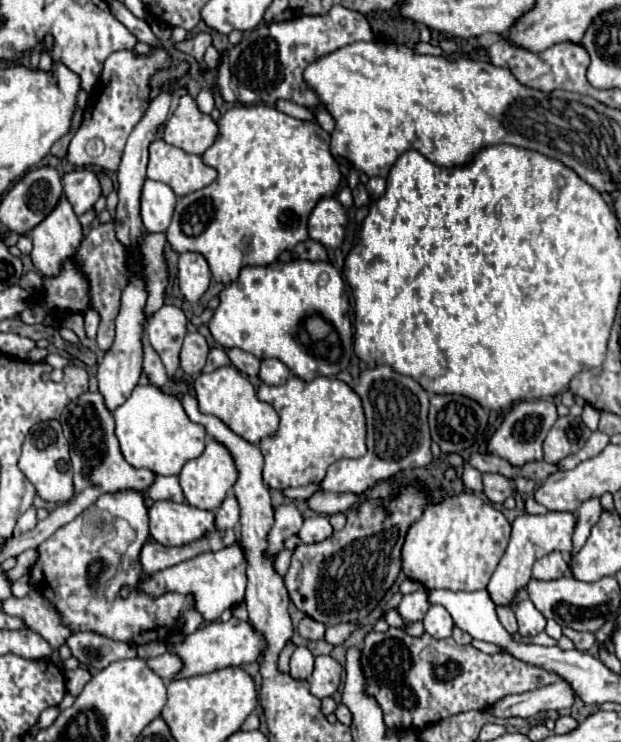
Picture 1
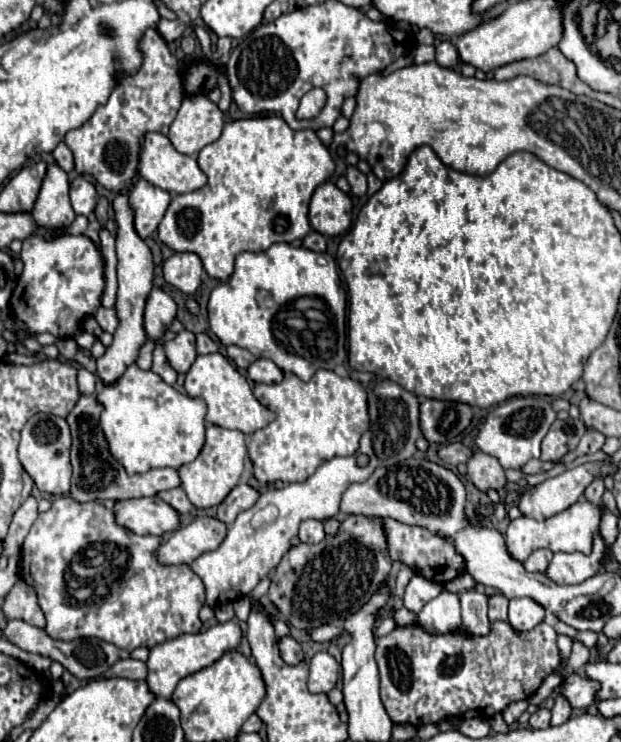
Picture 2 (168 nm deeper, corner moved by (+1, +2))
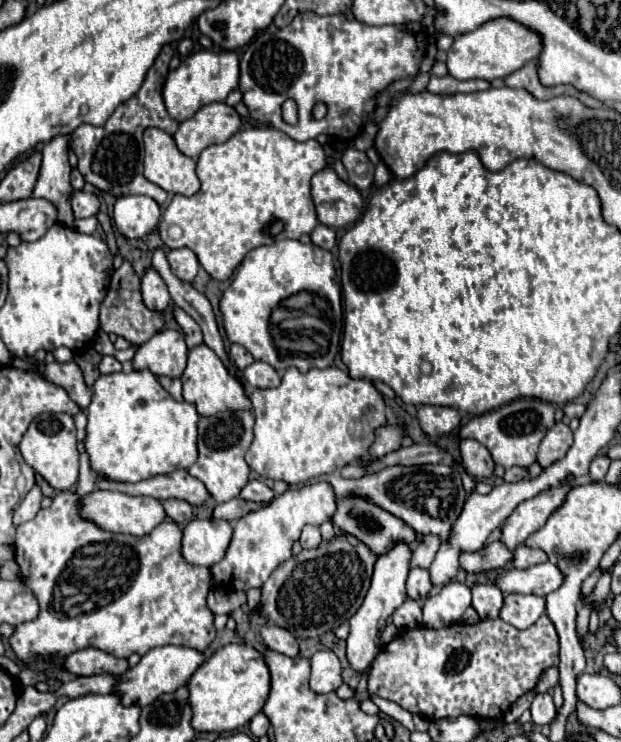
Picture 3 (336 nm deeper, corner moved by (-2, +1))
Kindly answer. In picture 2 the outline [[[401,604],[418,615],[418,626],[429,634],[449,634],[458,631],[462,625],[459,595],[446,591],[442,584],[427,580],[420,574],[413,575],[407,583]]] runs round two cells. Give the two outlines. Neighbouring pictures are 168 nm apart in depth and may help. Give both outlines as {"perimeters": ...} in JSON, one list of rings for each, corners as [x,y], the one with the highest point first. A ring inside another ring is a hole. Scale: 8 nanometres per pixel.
{"perimeters":[[[[415,574],[407,583],[401,604],[404,604],[407,610],[418,615],[421,609],[425,607],[425,604],[439,596],[442,590],[444,590],[442,584],[427,580],[420,574]]],[[[445,589],[418,614],[418,626],[429,634],[449,634],[462,625],[459,595]]]]}

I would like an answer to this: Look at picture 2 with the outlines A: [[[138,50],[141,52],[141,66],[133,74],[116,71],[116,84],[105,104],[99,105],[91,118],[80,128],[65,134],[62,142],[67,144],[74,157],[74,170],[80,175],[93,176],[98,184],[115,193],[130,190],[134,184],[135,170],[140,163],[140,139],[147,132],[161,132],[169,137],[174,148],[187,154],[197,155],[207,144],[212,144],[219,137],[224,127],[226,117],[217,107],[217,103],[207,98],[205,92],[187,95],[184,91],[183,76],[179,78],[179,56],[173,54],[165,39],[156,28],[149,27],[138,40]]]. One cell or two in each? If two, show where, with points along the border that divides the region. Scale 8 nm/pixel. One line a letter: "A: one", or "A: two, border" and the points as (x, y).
A: two, border (185, 94), (180, 101), (180, 105), (166, 134)

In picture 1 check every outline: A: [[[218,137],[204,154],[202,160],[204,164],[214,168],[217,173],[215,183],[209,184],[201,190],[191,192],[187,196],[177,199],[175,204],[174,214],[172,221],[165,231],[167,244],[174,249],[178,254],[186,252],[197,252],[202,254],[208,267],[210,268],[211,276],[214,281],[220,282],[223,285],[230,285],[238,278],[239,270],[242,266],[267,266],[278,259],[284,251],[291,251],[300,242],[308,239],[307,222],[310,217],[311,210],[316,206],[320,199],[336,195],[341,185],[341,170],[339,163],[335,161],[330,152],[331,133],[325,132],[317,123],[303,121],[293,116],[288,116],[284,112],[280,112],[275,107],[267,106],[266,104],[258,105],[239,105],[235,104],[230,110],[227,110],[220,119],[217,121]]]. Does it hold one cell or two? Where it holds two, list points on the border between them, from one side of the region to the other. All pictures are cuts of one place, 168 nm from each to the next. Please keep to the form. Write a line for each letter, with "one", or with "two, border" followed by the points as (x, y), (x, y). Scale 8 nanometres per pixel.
A: one

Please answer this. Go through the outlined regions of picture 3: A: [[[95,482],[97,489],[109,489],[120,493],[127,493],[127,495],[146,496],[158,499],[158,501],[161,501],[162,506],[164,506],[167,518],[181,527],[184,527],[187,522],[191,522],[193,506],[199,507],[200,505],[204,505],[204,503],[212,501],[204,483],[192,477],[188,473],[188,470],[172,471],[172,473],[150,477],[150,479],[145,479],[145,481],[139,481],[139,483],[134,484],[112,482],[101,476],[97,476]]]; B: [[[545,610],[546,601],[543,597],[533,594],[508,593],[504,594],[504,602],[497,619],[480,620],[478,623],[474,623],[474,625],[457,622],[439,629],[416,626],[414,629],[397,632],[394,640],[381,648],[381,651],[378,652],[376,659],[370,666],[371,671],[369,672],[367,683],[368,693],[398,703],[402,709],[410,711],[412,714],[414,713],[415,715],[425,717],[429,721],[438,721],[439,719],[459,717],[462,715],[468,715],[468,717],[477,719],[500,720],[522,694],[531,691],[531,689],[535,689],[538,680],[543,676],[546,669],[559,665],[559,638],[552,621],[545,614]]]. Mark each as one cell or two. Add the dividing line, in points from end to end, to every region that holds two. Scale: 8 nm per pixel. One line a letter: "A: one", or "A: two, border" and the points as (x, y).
A: two, border (161, 502), (166, 498), (172, 497), (180, 498), (193, 505)
B: two, border (544, 614), (533, 624), (521, 629), (498, 618)

